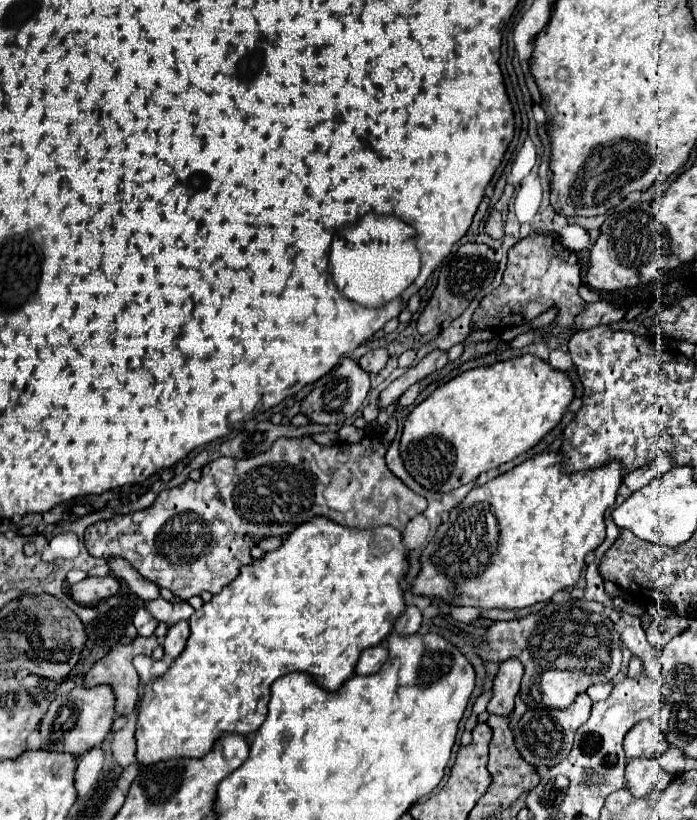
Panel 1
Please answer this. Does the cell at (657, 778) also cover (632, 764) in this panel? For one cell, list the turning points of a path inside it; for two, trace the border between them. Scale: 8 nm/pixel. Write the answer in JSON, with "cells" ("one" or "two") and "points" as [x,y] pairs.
{"cells":"one","points":[[644,784]]}

